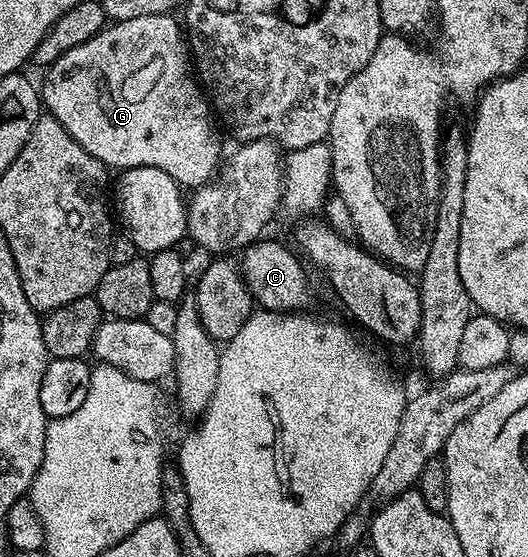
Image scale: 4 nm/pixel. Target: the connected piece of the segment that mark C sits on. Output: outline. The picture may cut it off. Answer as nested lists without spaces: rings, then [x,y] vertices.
[[[267,239],[254,240],[242,249],[240,256],[243,257],[237,260],[252,301],[269,312],[303,312],[310,309],[307,307],[311,304],[311,284],[303,269],[304,261],[294,251],[291,253],[281,241]]]

